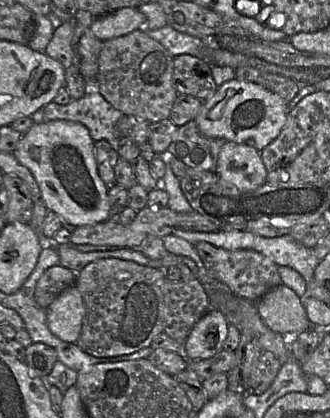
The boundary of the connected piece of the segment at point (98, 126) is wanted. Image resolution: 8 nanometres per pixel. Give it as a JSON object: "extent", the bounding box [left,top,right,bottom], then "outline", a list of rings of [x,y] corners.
{"extent":[43,89,124,150],"outline":[[[96,89],[88,90],[84,97],[71,100],[66,105],[59,105],[53,101],[43,107],[43,122],[53,120],[68,120],[80,122],[89,129],[92,139],[108,141],[116,150],[118,150],[118,141],[122,137],[116,131],[116,123],[124,114],[115,109]]]}

